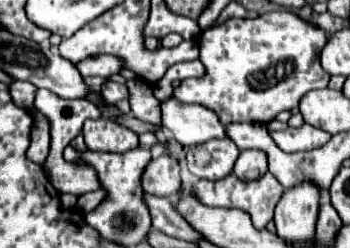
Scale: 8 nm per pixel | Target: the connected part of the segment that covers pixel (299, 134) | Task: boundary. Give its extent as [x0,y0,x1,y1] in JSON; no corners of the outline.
[271,124,331,152]

